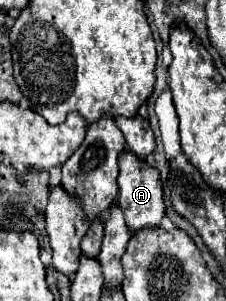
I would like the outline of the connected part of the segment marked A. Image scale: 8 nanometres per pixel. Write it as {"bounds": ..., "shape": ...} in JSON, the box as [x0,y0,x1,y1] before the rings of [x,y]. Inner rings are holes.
{"bounds":[118,150,166,232],"shape":[[[130,150],[120,152],[118,164],[120,164],[118,202],[120,202],[122,210],[124,210],[128,226],[132,226],[134,232],[140,230],[140,228],[146,228],[146,226],[160,226],[160,220],[162,220],[162,216],[166,212],[164,198],[162,198],[160,172],[156,168],[152,168],[146,160],[142,160],[136,154],[132,154]]]}

